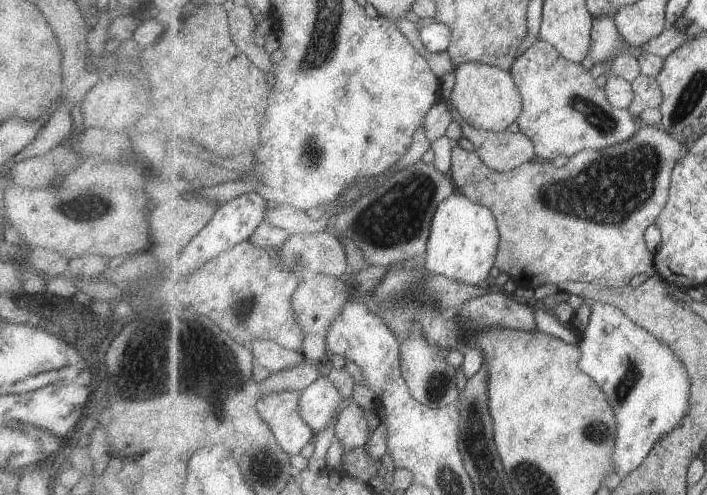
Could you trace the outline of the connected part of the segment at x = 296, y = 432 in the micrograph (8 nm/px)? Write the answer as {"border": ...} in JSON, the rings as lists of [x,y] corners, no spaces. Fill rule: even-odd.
{"border":[[[283,390],[278,392],[271,392],[263,398],[259,398],[258,410],[261,418],[267,423],[273,434],[275,434],[281,448],[287,452],[287,454],[300,454],[301,448],[309,442],[313,442],[316,438],[316,431],[301,418],[301,410],[299,410],[299,404],[301,404],[301,390]]]}

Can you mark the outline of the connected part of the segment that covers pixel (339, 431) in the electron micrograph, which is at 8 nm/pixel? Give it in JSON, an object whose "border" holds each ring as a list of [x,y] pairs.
{"border":[[[357,403],[347,404],[341,411],[335,424],[335,437],[344,447],[342,458],[349,450],[355,450],[369,440],[367,422],[364,418],[365,409]]]}

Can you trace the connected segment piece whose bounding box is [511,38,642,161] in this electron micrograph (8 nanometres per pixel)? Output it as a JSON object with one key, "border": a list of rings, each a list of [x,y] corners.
{"border":[[[538,38],[520,57],[518,57],[515,64],[511,67],[511,71],[514,81],[517,83],[520,93],[522,94],[523,100],[523,112],[521,112],[521,116],[516,120],[516,122],[518,123],[519,131],[525,134],[525,136],[531,138],[533,144],[535,144],[538,160],[551,161],[554,158],[557,158],[557,156],[572,157],[573,155],[589,148],[593,148],[593,150],[603,150],[603,148],[609,148],[609,146],[615,146],[615,144],[621,144],[621,142],[625,142],[626,140],[629,140],[629,138],[633,138],[641,128],[641,121],[629,109],[617,108],[616,106],[613,106],[612,102],[609,102],[606,90],[597,86],[597,82],[595,82],[595,78],[591,76],[589,69],[583,68],[581,63],[571,62],[571,60],[563,58],[563,56],[559,54],[559,50],[547,41],[542,41]]]}

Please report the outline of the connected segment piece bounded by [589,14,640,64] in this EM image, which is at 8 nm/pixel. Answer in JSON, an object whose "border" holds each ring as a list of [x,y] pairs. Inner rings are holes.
{"border":[[[599,16],[594,18],[591,50],[589,58],[594,64],[605,62],[605,60],[613,60],[615,56],[622,54],[630,54],[638,56],[640,50],[627,46],[625,39],[619,34],[617,23],[613,16]]]}

